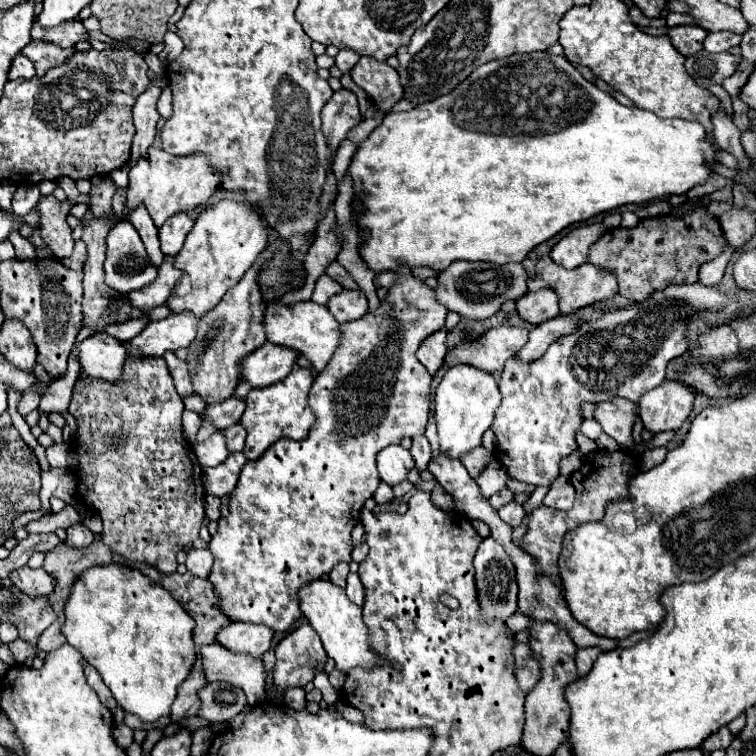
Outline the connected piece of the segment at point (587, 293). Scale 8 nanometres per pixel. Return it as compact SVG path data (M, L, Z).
M542 256L536 264L536 272L534 276L528 280L528 290L540 290L540 288L550 288L556 292L558 296L558 306L560 306L560 314L572 314L584 306L592 306L600 300L608 300L612 296L618 294L618 284L616 284L616 276L612 276L610 272L604 272L592 264L582 264L578 268L566 270L562 266L558 266L550 256Z

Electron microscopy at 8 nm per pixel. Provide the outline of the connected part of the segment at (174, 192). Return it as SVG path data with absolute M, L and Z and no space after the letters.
M150 148L148 160L138 160L130 168L130 184L126 190L124 220L140 204L146 206L156 228L160 228L170 216L178 212L190 212L204 204L218 188L220 174L208 164L208 156L172 156L162 148Z

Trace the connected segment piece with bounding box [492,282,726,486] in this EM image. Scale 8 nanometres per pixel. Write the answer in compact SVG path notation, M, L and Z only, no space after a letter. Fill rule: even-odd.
M696 282L696 284L686 284L686 286L672 286L672 288L666 288L666 290L662 290L662 292L654 292L648 300L638 302L638 304L632 304L630 308L610 310L610 312L606 312L600 320L586 322L584 328L580 328L580 332L574 332L572 336L566 336L564 340L558 340L556 344L552 344L540 360L534 360L534 362L530 362L530 364L524 364L524 362L516 360L516 358L510 358L510 360L506 362L506 366L504 366L504 370L502 370L502 376L500 376L500 382L498 382L500 394L502 394L502 404L498 406L498 410L496 410L496 414L494 414L494 422L492 422L492 430L494 430L496 438L498 438L498 454L504 456L502 462L508 462L508 464L504 464L508 476L510 476L510 478L516 478L516 480L520 480L520 482L526 482L526 484L534 484L534 486L550 486L550 484L558 478L558 474L560 474L560 460L566 458L568 454L574 454L574 452L578 450L576 434L578 434L580 424L582 424L582 420L584 420L584 418L582 418L580 406L582 406L584 402L598 404L598 402L602 402L602 400L612 400L612 398L616 398L616 396L628 398L628 400L632 400L632 402L638 402L640 396L642 396L644 392L648 392L648 390L660 386L660 384L664 382L666 364L668 364L672 358L676 358L676 356L680 356L682 352L688 350L688 342L684 340L684 330L686 330L686 324L688 324L690 316L696 314L696 312L700 312L700 310L720 308L720 306L724 304L724 298L726 298L726 296L724 296L720 290L710 288L710 286L702 286L702 284L698 284L698 282Z

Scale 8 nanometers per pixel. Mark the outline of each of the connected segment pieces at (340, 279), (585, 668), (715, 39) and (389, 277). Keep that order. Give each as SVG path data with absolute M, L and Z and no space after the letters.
M336 260L328 266L328 270L326 270L326 274L330 276L330 278L334 278L342 288L358 288L358 284L354 282L354 278L346 272L346 268L344 266L340 266Z
M582 648L576 652L578 676L586 676L592 670L592 664L598 658L598 654L600 654L600 648Z
M710 32L704 40L704 50L708 52L726 52L734 46L740 46L742 36L734 32Z
M384 271L376 275L374 283L378 287L384 287L386 289L393 286L396 282L396 275L392 271Z

